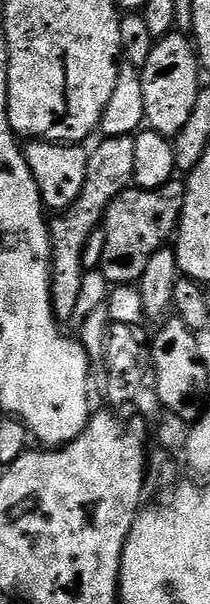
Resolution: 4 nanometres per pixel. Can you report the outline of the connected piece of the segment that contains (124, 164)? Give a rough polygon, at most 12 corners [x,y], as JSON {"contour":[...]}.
{"contour":[[134,136],[99,139],[80,198],[49,221],[50,304],[73,321],[82,255],[134,184]]}

